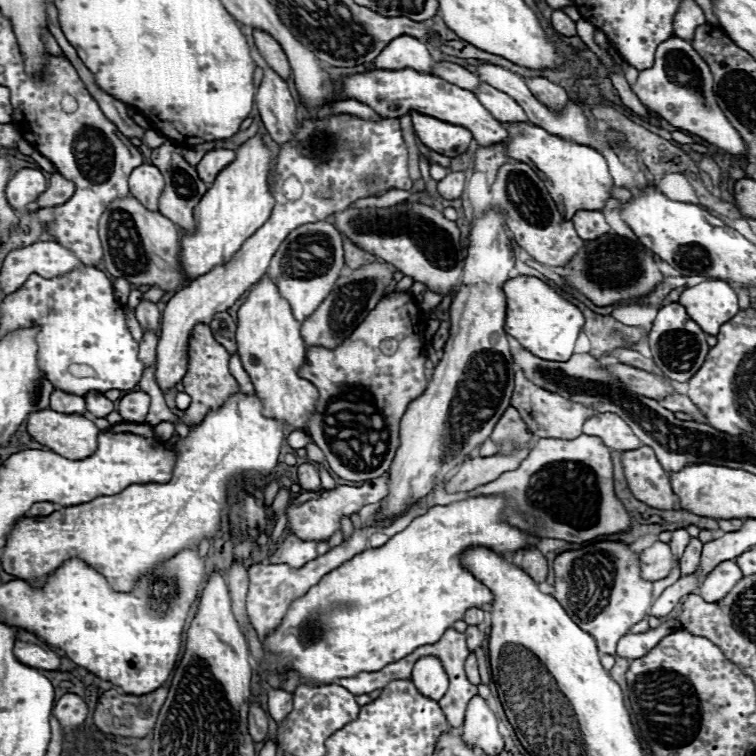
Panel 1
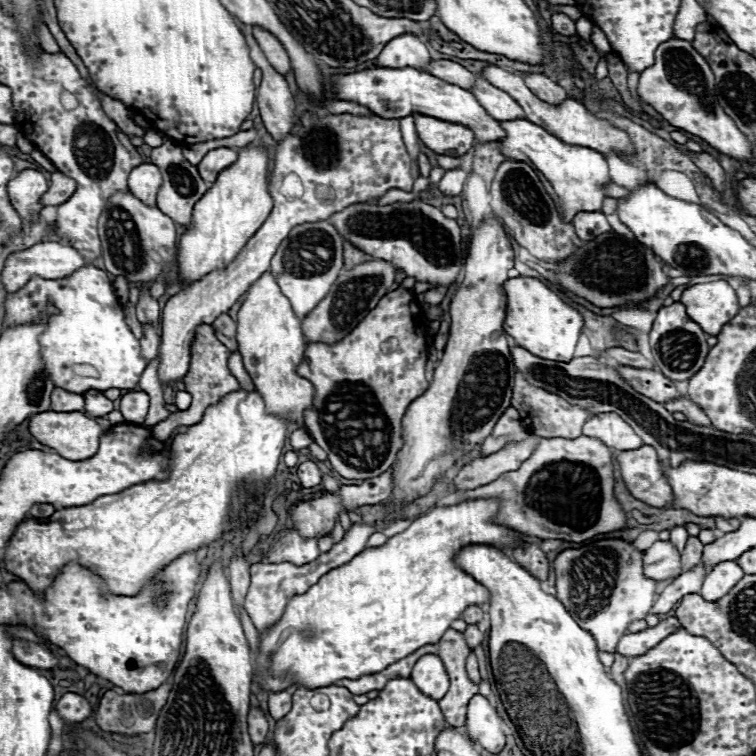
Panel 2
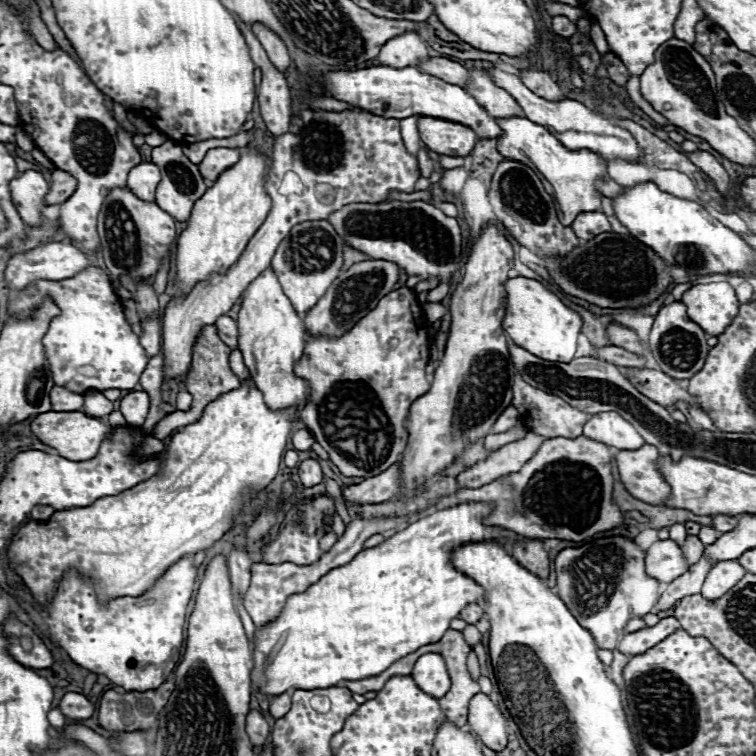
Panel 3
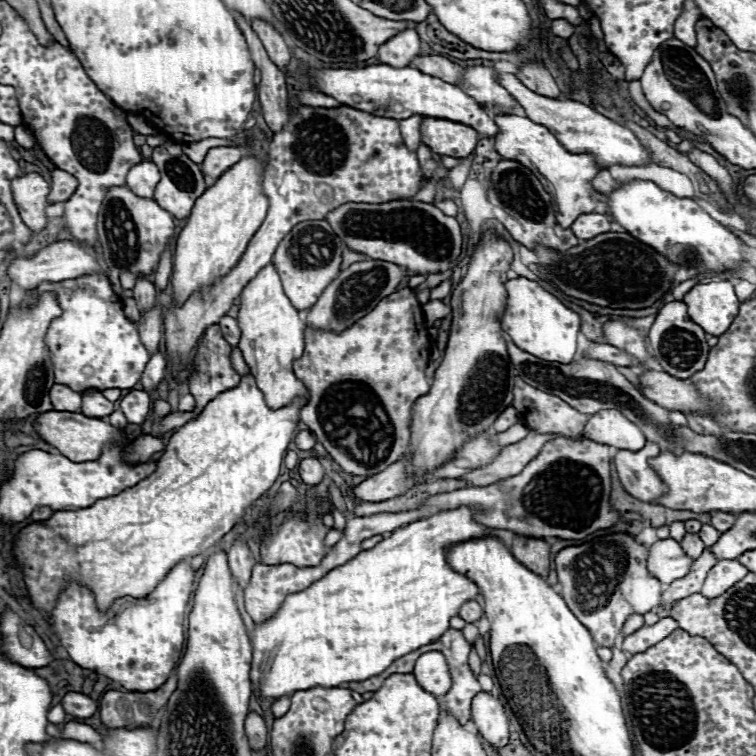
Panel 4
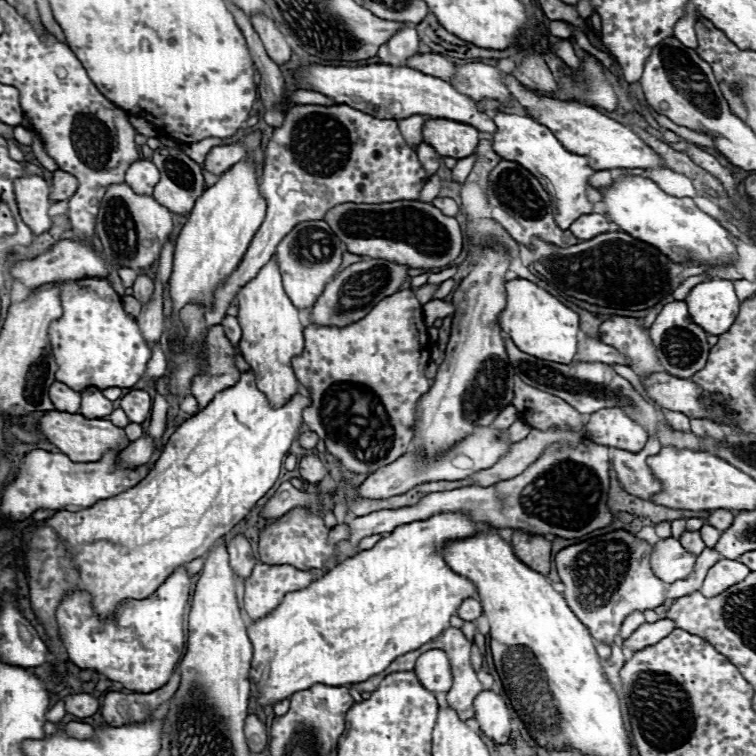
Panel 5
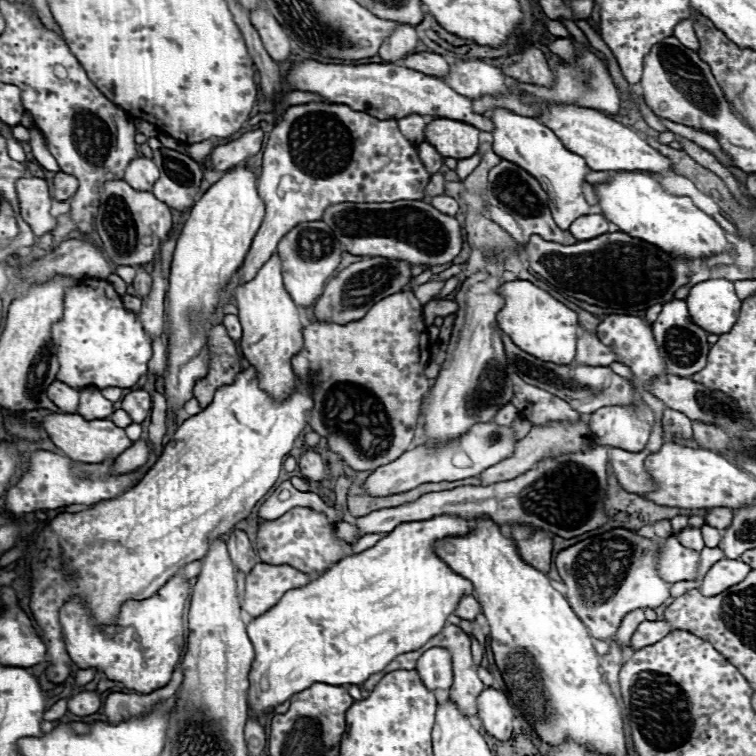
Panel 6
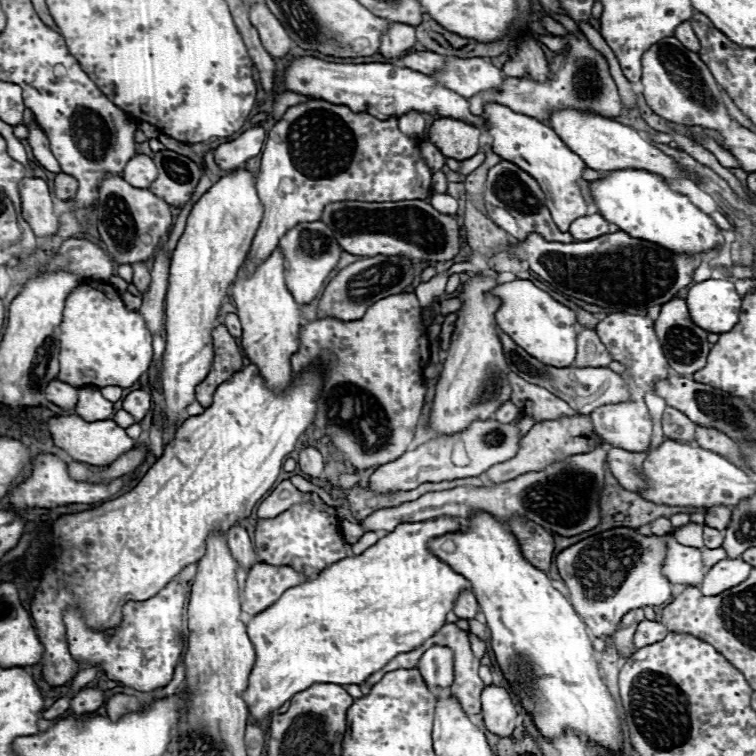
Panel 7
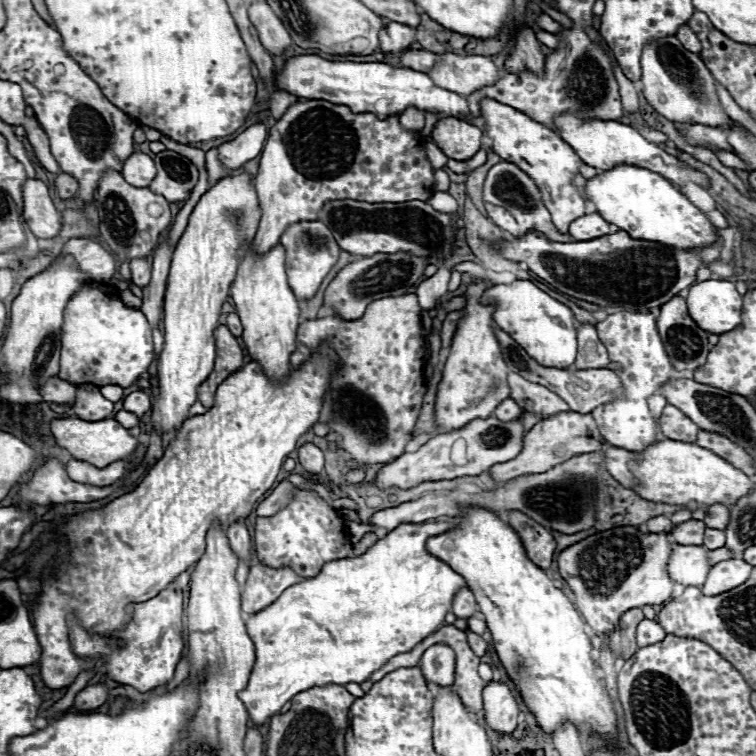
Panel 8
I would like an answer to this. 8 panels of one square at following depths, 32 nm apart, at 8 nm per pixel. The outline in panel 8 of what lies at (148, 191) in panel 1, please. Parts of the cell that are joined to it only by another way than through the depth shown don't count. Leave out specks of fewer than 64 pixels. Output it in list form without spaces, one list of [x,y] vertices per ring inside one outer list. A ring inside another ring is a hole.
[[[132,152],[124,160],[122,176],[126,182],[130,182],[134,186],[148,186],[150,180],[154,180],[154,176],[156,176],[154,160],[144,152]]]

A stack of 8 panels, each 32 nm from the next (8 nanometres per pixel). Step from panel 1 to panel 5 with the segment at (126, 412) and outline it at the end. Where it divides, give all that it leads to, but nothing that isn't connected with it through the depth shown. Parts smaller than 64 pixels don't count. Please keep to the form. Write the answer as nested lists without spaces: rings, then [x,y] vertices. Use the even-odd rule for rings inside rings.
[[[132,390],[122,398],[122,410],[128,414],[130,422],[142,424],[152,410],[152,398],[146,390]]]

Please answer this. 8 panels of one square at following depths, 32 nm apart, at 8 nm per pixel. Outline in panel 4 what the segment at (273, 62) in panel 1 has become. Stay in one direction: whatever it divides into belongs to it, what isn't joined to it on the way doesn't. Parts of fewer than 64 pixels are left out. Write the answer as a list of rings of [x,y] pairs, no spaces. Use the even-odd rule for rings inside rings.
[[[252,20],[252,28],[260,36],[260,40],[262,40],[270,60],[278,68],[284,68],[290,62],[290,48],[284,42],[282,34],[270,22],[266,22],[266,20]]]

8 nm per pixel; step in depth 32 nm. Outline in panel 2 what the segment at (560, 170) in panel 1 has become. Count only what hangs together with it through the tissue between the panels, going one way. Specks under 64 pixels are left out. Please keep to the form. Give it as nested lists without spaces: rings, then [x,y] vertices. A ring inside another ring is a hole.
[[[504,120],[500,122],[506,128],[504,140],[500,140],[500,150],[504,156],[512,160],[522,160],[532,168],[540,170],[544,178],[552,184],[558,200],[560,200],[560,216],[568,224],[578,212],[594,212],[594,208],[602,208],[602,200],[606,198],[602,192],[604,180],[608,178],[606,158],[590,148],[574,148],[546,132],[542,126],[532,124],[530,120]]]

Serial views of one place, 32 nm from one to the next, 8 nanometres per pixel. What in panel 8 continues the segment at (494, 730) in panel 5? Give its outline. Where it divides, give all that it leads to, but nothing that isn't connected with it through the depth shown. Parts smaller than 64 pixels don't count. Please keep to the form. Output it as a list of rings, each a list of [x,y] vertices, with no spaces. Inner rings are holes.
[[[490,682],[484,692],[486,722],[492,730],[510,734],[518,724],[520,704],[514,690],[506,682]]]

